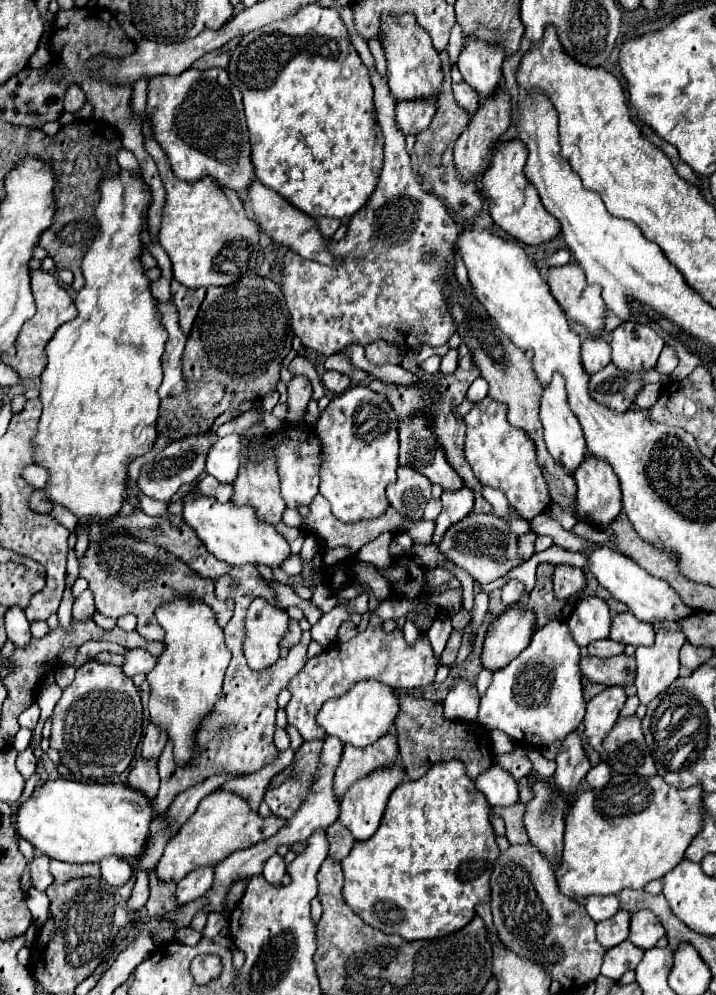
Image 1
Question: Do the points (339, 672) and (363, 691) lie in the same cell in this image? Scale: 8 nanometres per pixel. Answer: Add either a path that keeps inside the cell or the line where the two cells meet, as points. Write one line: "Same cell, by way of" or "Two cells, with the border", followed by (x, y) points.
Two cells, with the border (320, 708), (328, 700), (348, 692), (348, 690), (351, 690), (362, 680), (372, 679), (381, 682), (397, 692)

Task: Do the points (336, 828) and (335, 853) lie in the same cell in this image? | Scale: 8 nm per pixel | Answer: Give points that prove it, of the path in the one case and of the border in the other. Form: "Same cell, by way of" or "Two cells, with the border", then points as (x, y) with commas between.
Same cell, by way of (339, 841)

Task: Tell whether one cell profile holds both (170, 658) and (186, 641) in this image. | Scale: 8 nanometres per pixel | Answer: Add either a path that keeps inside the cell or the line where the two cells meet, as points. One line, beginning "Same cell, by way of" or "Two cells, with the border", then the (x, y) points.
Same cell, by way of (169, 656)

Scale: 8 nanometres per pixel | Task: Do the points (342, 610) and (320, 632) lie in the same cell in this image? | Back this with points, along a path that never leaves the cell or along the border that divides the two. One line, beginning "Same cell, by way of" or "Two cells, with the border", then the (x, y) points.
Same cell, by way of (328, 619)

